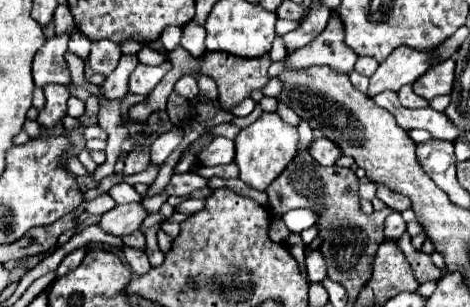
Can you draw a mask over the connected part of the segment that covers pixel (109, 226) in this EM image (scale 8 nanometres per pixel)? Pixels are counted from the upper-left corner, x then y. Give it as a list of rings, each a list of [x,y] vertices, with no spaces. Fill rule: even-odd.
[[[129,203],[129,205],[117,205],[115,209],[101,215],[97,227],[101,227],[105,233],[125,237],[139,229],[141,221],[147,217],[147,211],[141,203]]]

